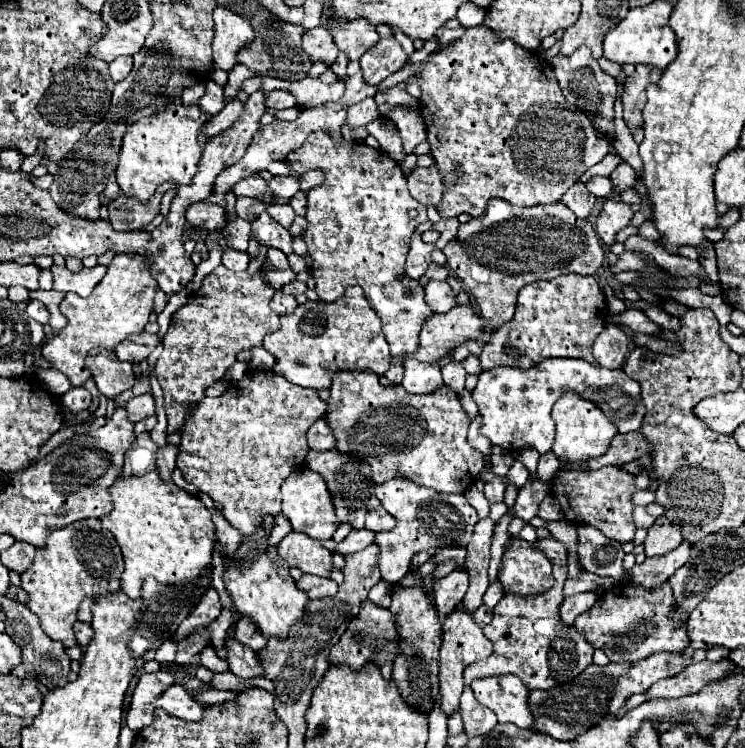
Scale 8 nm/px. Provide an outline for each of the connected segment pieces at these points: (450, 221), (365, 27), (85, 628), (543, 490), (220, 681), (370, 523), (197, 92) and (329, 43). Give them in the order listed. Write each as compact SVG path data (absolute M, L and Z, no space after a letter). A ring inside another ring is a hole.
M446 218L446 220L440 220L438 224L434 224L432 228L436 228L436 230L440 232L440 238L438 238L438 242L436 242L434 246L436 246L438 250L442 250L442 248L456 236L458 226L460 226L458 218Z
M360 18L342 26L330 24L330 30L344 30L344 28L348 28L348 60L360 60L360 56L380 40L376 26L370 24L368 20Z
M76 622L74 624L74 634L76 634L76 640L78 640L78 644L84 648L90 640L92 640L92 636L94 636L94 632L92 632L92 626L90 624L84 624L84 622Z
M532 480L532 482L524 484L520 488L516 504L514 504L516 516L522 518L524 522L530 522L534 516L538 516L538 506L546 494L548 494L548 484L542 480Z
M231 672L215 673L209 683L210 686L218 690L232 690L246 691L250 688L245 687L242 683L239 684L239 677Z
M374 508L372 512L368 512L366 528L372 530L372 532L392 530L394 528L394 520L392 520L392 516L388 516L388 512L384 512L384 508Z
M195 84L194 86L187 88L182 93L183 105L185 108L190 106L192 101L198 100L201 96L204 95L206 91L205 84Z
M318 26L318 28L312 28L312 30L306 30L304 36L302 36L302 48L304 52L308 54L308 58L312 62L324 62L324 64L332 64L338 56L338 48L334 44L334 38L332 34Z

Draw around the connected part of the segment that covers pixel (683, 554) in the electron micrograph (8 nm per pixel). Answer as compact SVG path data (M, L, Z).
M684 540L676 550L656 556L656 558L646 558L642 564L636 564L630 572L628 578L632 584L654 590L660 584L664 584L680 566L686 564L690 554L690 544Z

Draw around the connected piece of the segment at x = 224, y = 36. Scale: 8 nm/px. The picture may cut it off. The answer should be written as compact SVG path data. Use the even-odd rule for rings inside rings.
M216 6L214 24L214 62L222 70L232 70L232 66L236 64L236 52L246 48L254 40L254 30L250 22L244 20L244 16L224 6Z

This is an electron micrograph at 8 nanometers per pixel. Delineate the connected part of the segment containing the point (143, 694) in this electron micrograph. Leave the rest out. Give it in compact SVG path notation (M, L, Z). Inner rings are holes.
M166 670L140 676L126 716L126 724L130 730L140 732L140 728L146 728L152 722L156 696L160 696L168 686L172 686L174 680L174 674Z

